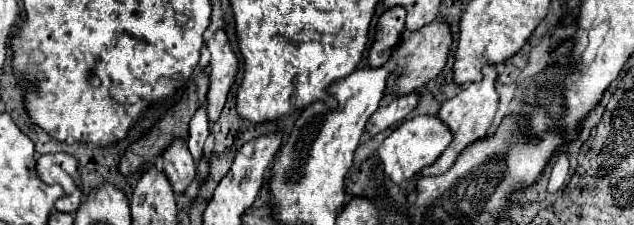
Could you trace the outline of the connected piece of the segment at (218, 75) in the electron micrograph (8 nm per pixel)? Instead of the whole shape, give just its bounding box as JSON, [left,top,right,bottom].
[206,29,238,123]

